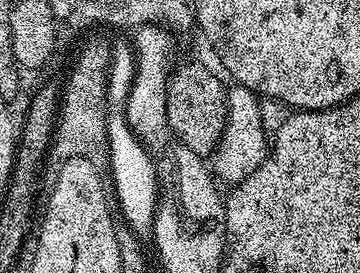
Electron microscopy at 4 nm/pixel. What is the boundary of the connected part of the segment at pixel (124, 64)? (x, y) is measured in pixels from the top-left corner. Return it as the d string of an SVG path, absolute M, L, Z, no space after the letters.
M114 38L111 44L110 71L107 75L107 121L111 174L124 216L139 240L147 243L152 240L155 232L159 184L155 162L150 152L138 141L127 119L129 91L132 90L136 67L132 42L128 38L127 40Z

